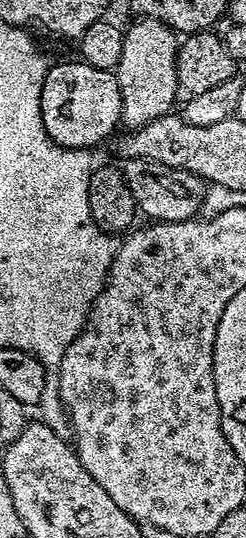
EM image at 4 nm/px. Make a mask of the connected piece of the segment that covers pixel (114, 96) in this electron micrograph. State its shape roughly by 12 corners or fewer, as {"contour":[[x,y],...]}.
{"contour":[[53,64],[39,103],[61,147],[94,149],[121,122],[117,74]]}

